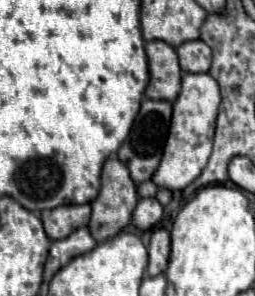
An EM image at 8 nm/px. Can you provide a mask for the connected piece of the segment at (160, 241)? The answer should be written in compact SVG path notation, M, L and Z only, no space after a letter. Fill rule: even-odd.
M155 229L149 243L149 267L147 275L159 275L165 273L167 261L171 253L171 235L167 229Z

